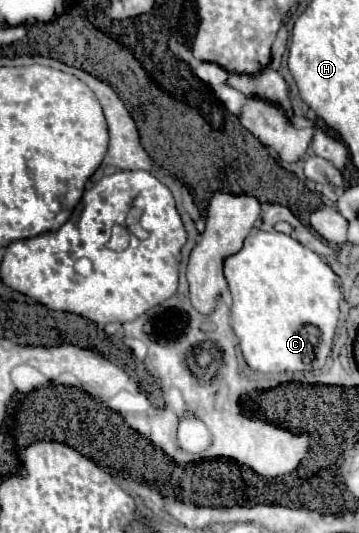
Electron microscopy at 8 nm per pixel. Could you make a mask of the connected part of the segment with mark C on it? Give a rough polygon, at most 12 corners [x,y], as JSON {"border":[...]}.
{"border":[[281,232],[225,260],[231,324],[265,374],[325,366],[337,274]]}

